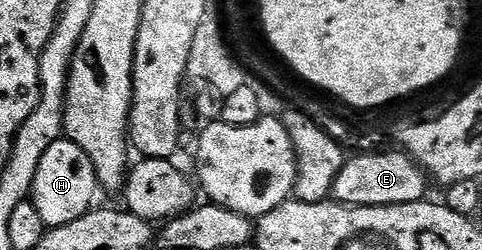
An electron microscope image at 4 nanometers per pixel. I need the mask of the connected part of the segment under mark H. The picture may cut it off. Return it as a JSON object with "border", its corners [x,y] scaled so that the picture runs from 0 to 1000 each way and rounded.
{"border":[[[129,556],[106,572],[81,636],[81,684],[73,684],[73,732],[64,800],[73,844],[89,876],[89,892],[102,916],[120,916],[139,892],[156,892],[174,852],[187,848],[195,832],[205,744],[197,668],[189,636],[180,636],[180,604],[164,588],[164,572],[141,556]]]}

